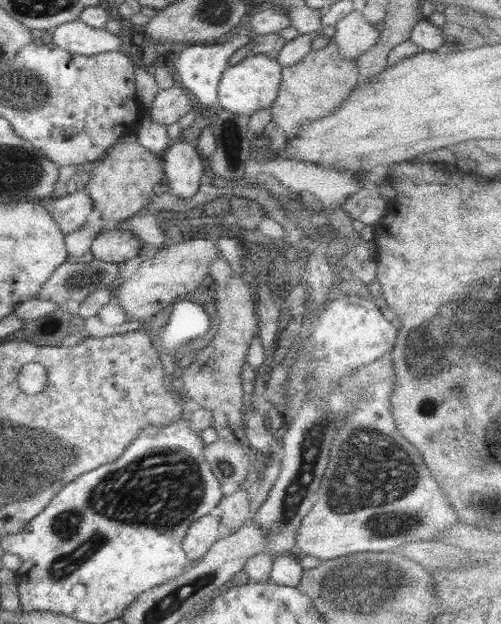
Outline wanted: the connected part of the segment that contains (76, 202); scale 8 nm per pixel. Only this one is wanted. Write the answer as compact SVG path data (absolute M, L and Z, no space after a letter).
M84 190L51 199L48 203L53 220L65 235L85 224L89 214L94 211L91 198Z

